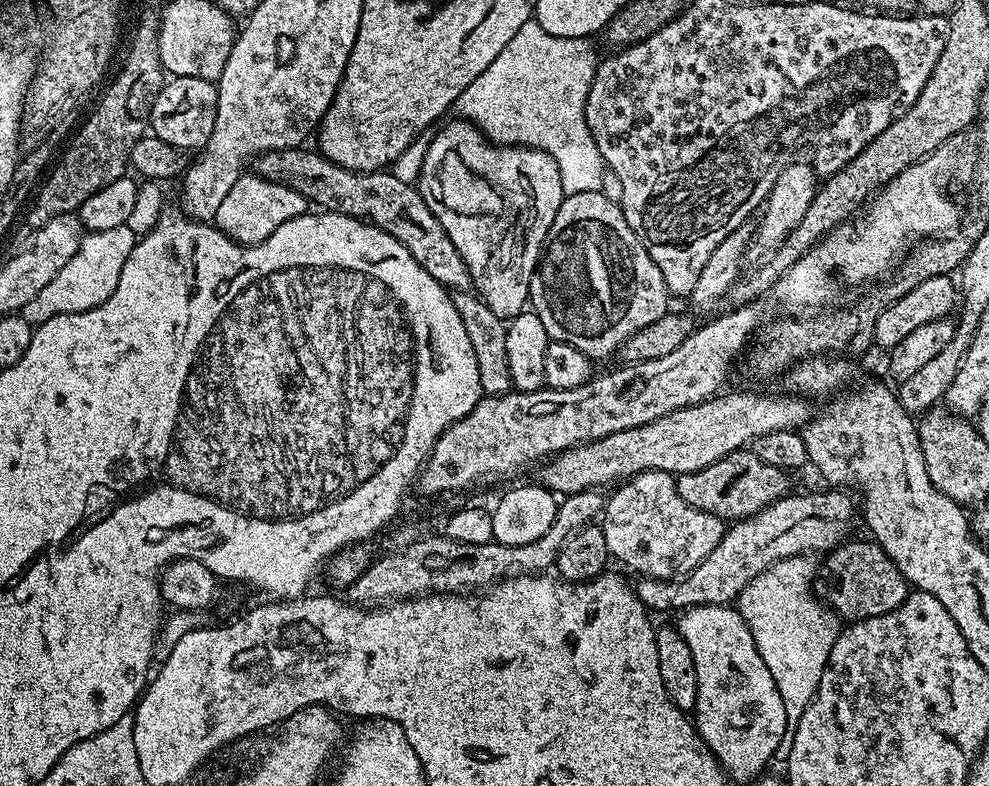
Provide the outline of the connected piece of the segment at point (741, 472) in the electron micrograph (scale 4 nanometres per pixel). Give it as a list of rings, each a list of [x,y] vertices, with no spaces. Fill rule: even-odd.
[[[751,450],[731,452],[702,470],[682,472],[675,477],[682,502],[694,506],[700,512],[714,514],[725,522],[743,520],[745,516],[761,512],[767,504],[789,495],[788,480],[789,473],[783,472],[778,466],[766,466],[766,462],[762,462],[762,458],[758,458],[758,454]]]

